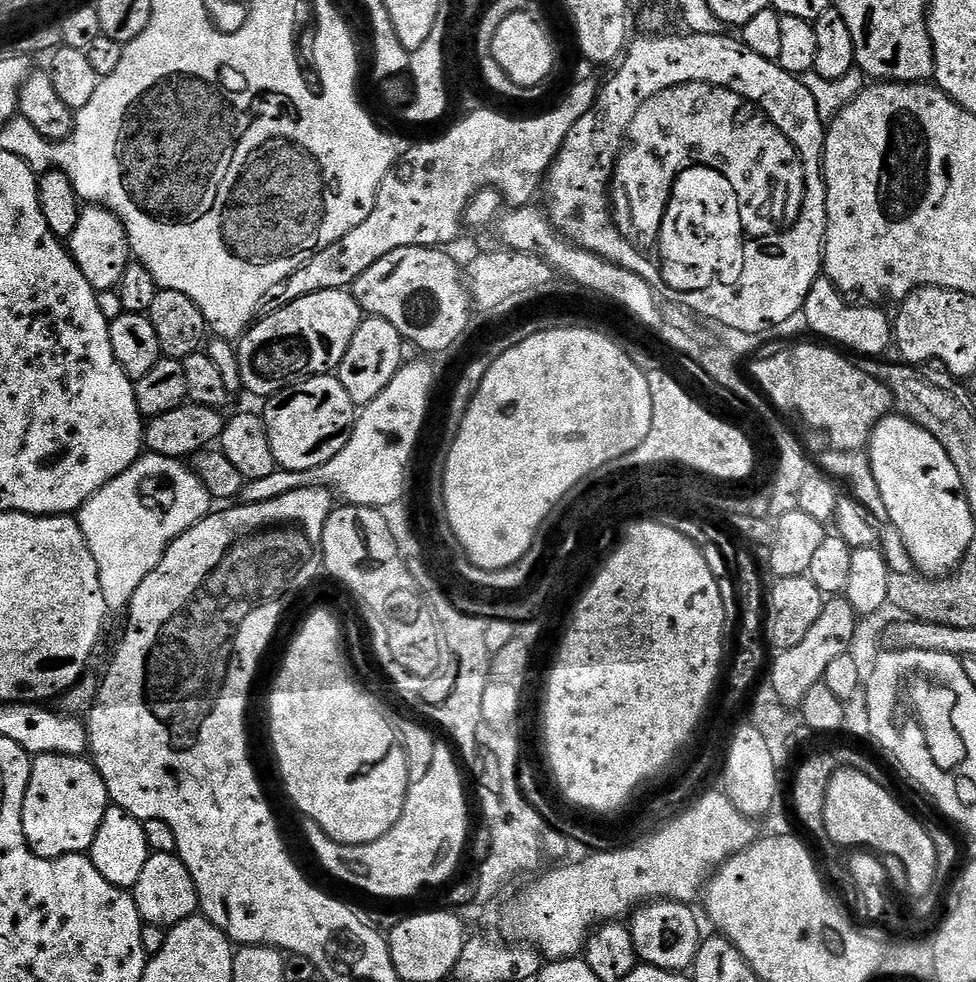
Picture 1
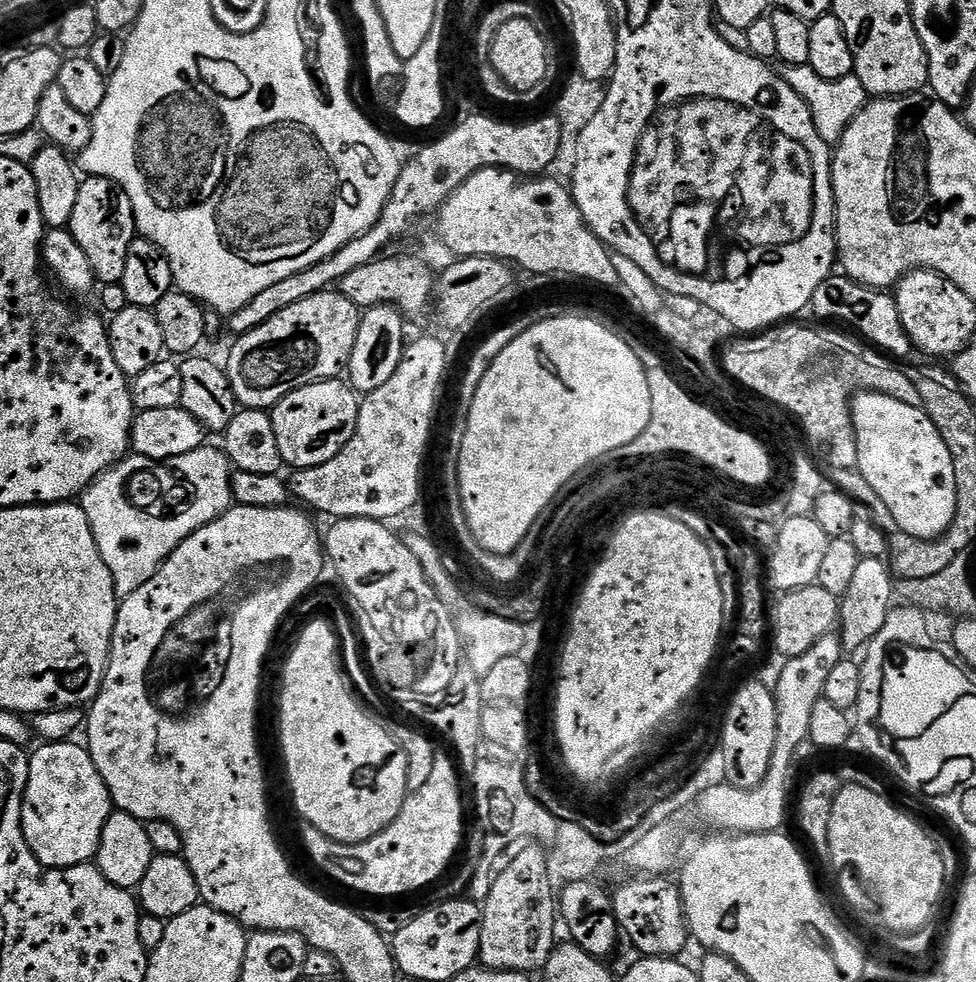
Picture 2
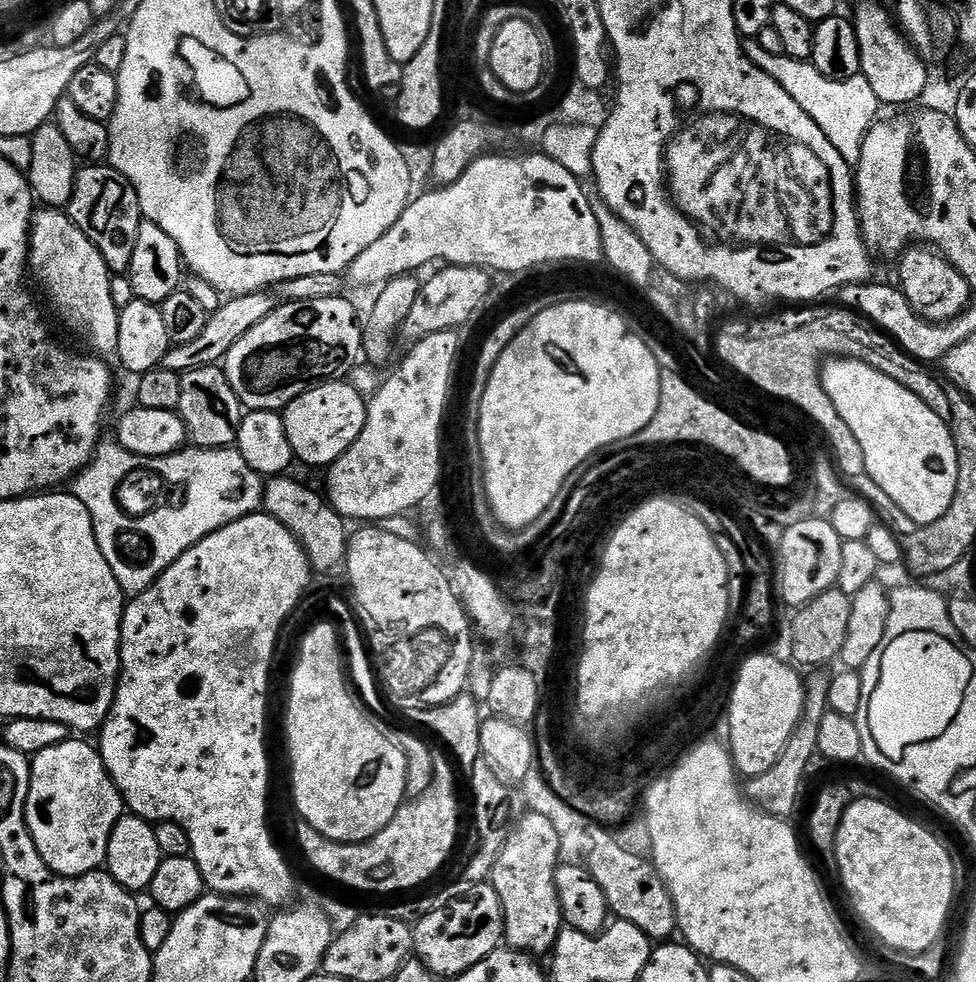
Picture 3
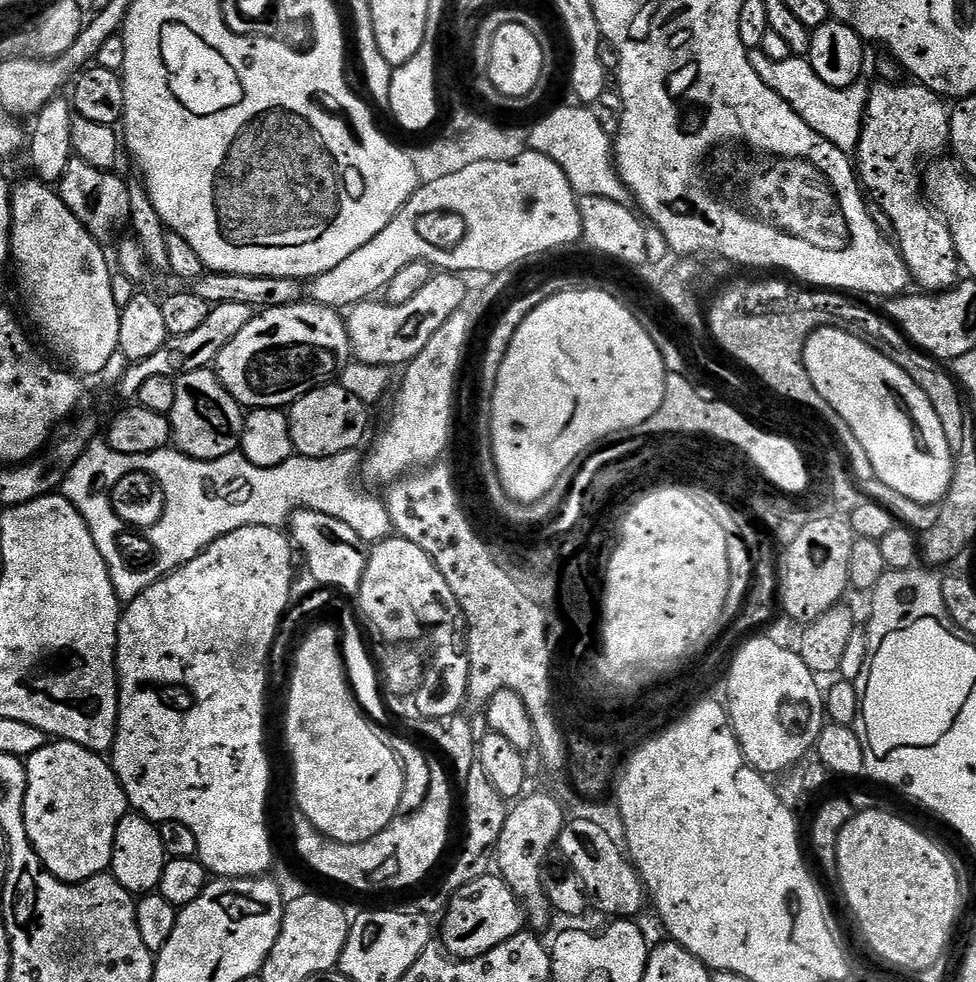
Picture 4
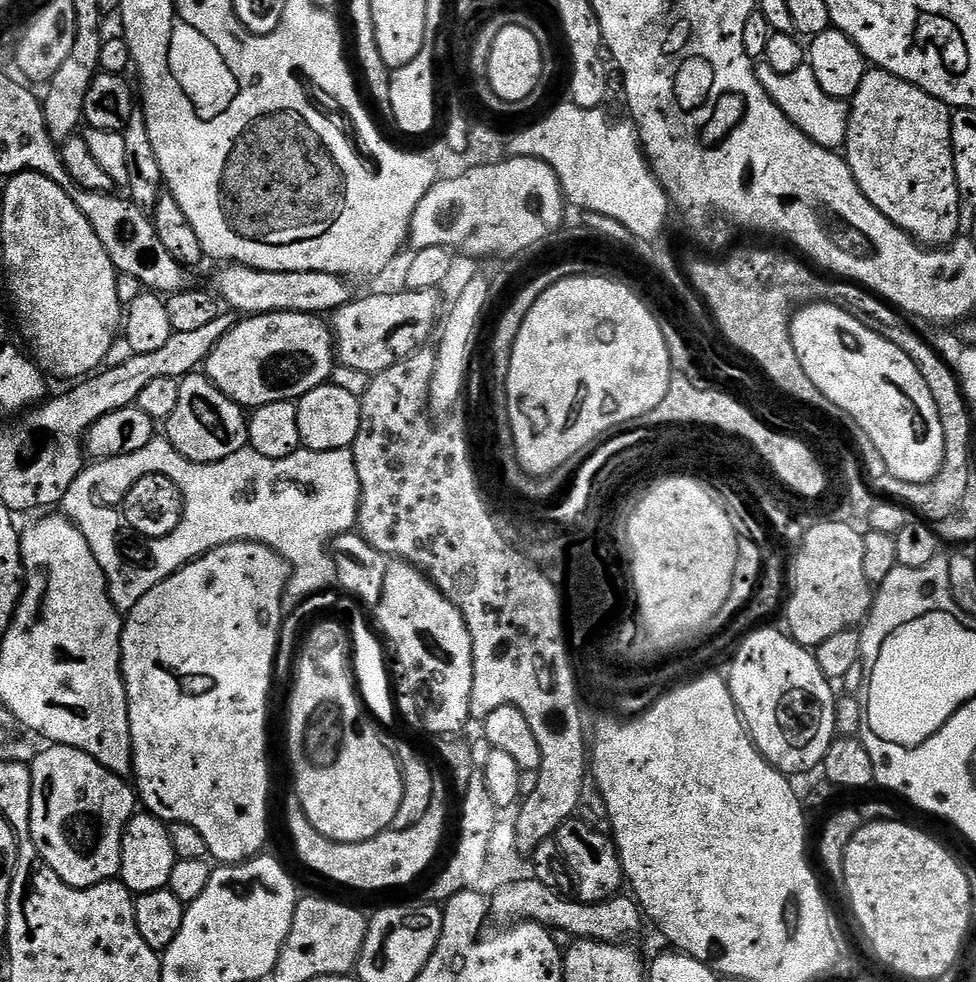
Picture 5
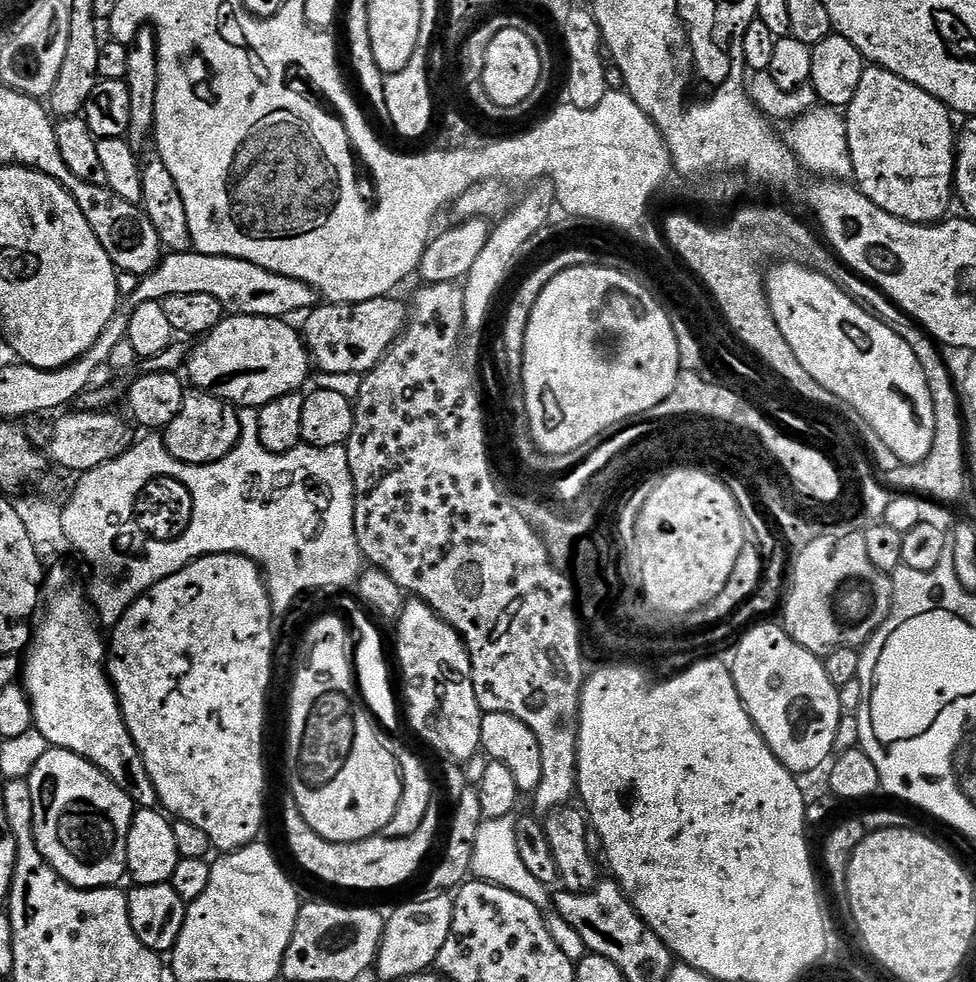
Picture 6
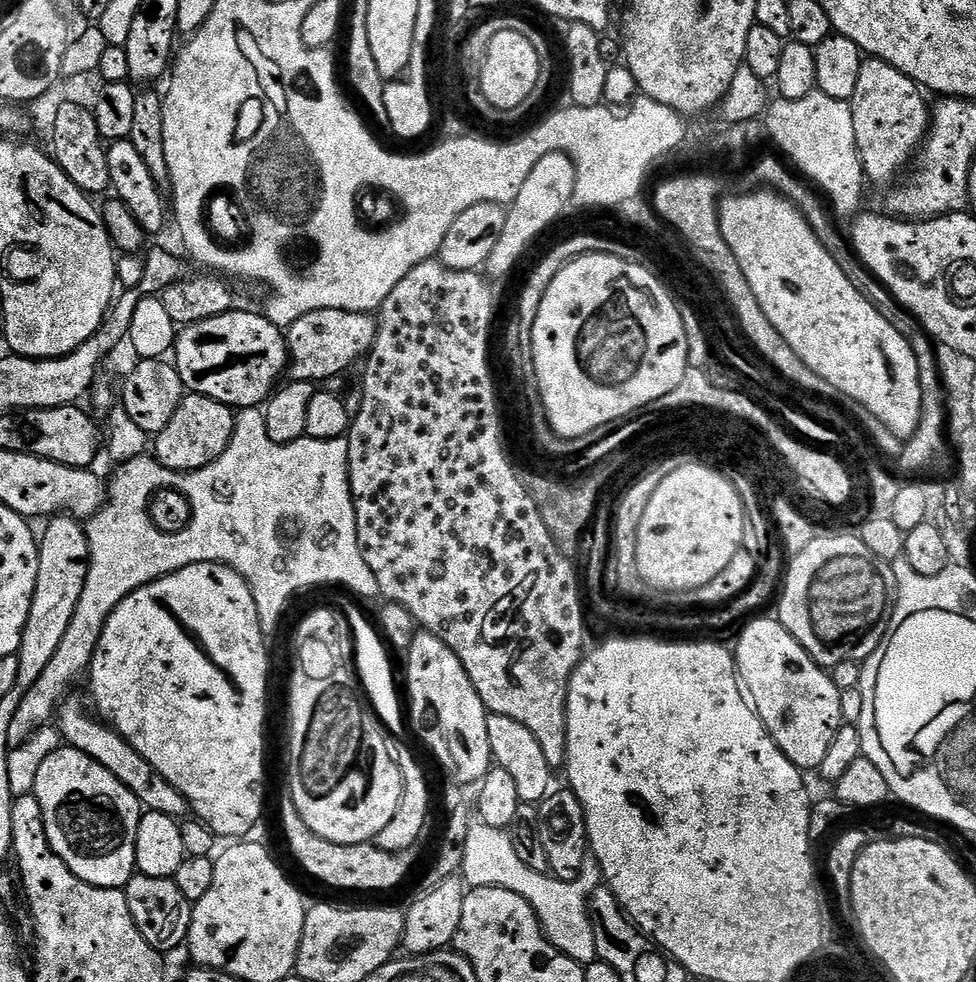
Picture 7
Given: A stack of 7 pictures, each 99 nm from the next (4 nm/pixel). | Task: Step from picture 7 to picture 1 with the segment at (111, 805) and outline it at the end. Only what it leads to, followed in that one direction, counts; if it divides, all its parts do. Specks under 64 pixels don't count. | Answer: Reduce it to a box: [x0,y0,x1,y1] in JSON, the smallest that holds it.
[22,752,110,860]

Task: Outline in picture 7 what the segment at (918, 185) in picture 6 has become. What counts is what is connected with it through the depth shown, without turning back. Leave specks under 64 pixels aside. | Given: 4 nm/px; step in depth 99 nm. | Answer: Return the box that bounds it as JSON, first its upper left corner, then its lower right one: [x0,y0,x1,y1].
[850,58,930,185]

